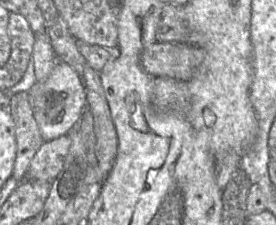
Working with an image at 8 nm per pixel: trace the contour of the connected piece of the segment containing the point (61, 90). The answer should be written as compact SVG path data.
M57 59L51 73L43 81L36 81L28 90L34 119L44 141L67 135L76 128L86 108L86 91L82 78L66 62Z

